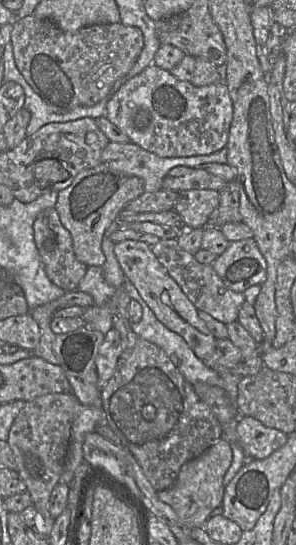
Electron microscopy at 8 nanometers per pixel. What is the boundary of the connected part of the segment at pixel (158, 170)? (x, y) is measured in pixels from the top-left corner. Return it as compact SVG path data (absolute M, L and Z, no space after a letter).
M227 146L209 155L191 157L158 157L156 154L141 148L131 158L106 162L113 169L127 176L136 176L143 179L144 192L155 192L162 189L164 177L174 167L194 168L206 163L227 163Z

